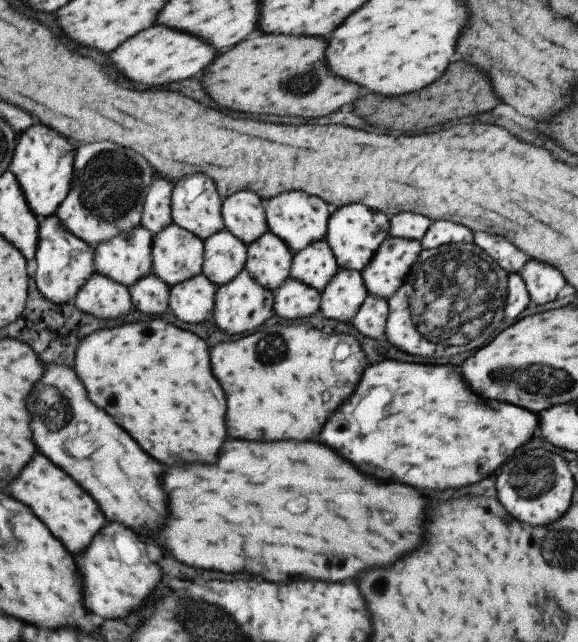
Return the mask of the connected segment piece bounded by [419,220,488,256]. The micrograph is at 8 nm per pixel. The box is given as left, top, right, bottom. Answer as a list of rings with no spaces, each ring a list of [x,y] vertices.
[[[438,220],[438,222],[432,224],[432,228],[419,241],[423,249],[434,249],[440,252],[440,248],[460,248],[460,251],[468,251],[479,256],[488,256],[475,244],[468,243],[472,242],[472,240],[474,240],[474,234],[472,234],[470,228],[454,224],[454,222]]]

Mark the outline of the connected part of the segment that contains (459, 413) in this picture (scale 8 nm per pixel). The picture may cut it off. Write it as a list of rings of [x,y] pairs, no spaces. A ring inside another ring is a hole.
[[[385,360],[366,367],[360,386],[336,416],[328,420],[320,438],[326,446],[340,452],[360,472],[382,480],[396,480],[418,490],[450,490],[476,484],[506,464],[514,452],[524,446],[538,428],[538,414],[504,404],[498,400],[486,400],[470,390],[462,374],[454,372],[454,366],[422,366]],[[356,412],[368,412],[368,436],[362,430]]]

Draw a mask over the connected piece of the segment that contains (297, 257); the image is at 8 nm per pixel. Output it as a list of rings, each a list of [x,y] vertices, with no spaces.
[[[324,238],[294,253],[289,276],[322,292],[339,269]]]

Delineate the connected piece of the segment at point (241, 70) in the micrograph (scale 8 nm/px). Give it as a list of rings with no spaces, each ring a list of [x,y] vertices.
[[[260,34],[248,36],[234,48],[224,54],[218,54],[214,62],[206,68],[202,86],[210,94],[210,98],[228,110],[236,110],[242,114],[278,114],[278,116],[304,116],[304,118],[320,118],[330,114],[334,108],[338,110],[342,104],[352,104],[358,98],[358,92],[366,92],[357,84],[340,80],[328,72],[324,64],[324,40],[322,38],[294,38],[294,36],[272,36]]]

